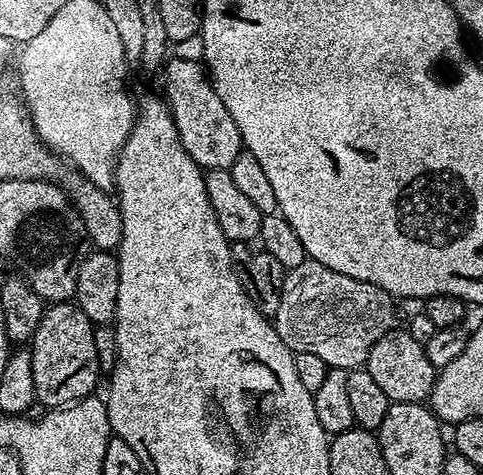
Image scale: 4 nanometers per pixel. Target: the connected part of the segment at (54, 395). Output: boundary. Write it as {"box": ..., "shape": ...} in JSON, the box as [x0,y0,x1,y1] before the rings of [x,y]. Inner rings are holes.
{"box":[29,302,101,410],"shape":[[[55,302],[45,307],[40,325],[32,334],[29,341],[29,351],[33,358],[33,386],[35,398],[44,405],[47,410],[65,408],[83,400],[96,391],[95,383],[101,377],[98,364],[97,349],[93,344],[93,336],[96,325],[73,302]]]}

